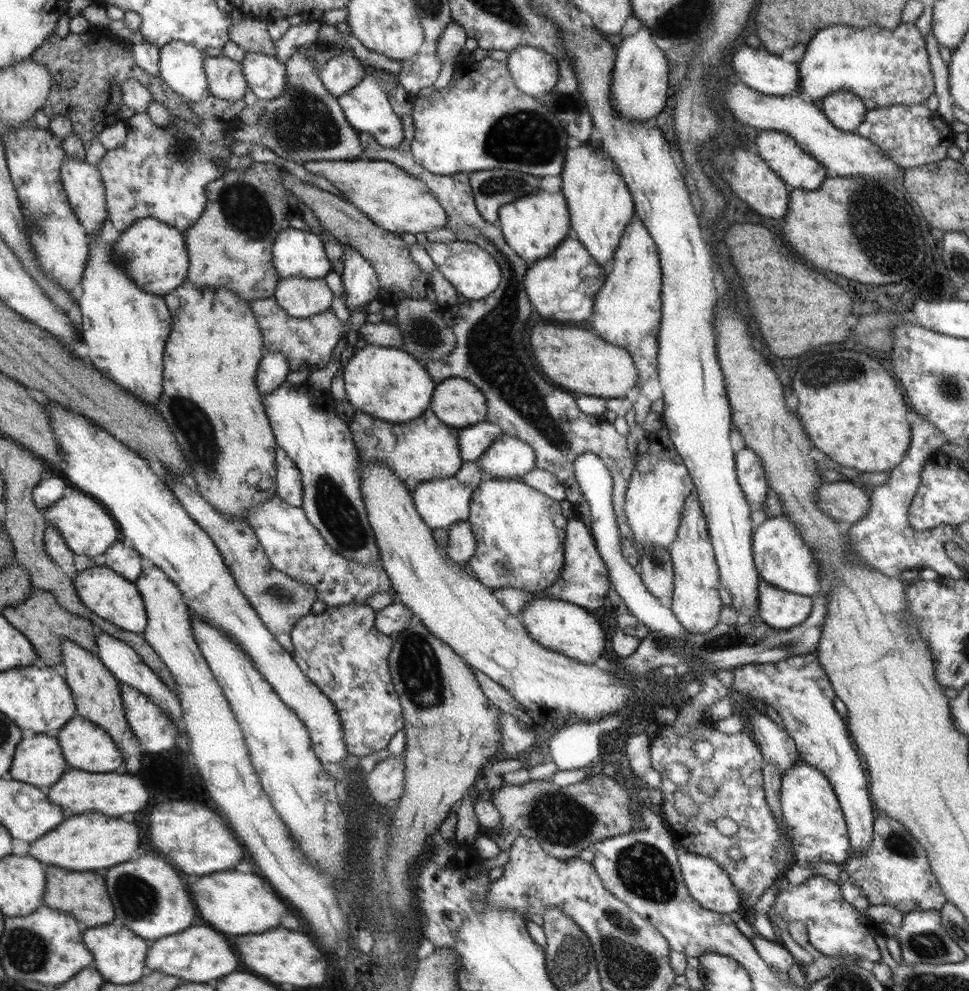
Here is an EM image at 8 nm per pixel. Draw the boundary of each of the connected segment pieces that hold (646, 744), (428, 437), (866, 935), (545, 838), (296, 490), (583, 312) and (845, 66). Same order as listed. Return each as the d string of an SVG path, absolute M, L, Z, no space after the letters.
M644 731L628 736L625 755L628 757L627 760L634 774L638 778L642 778L650 786L650 789L660 790L662 788L662 775L652 769L650 741L651 738Z
M357 411L349 427L360 452L360 461L384 460L412 492L420 483L456 475L464 462L459 429L447 425L431 411L426 412L426 416L423 414L418 419L404 423L391 423Z
M811 876L805 884L789 885L782 888L772 907L785 922L797 920L805 924L812 949L818 954L835 957L838 955L868 959L870 962L882 961L878 944L874 937L881 934L878 923L869 919L865 913L858 912L841 896L841 886L826 876Z
M603 774L564 788L558 788L552 781L532 780L526 784L504 784L484 794L498 809L502 820L496 828L480 827L477 834L492 838L502 853L510 850L515 838L526 837L540 842L550 856L573 859L581 850L592 848L594 843L632 830L628 810L630 794L616 780Z
M278 446L277 459L277 491L276 495L290 505L300 507L304 500L304 488L301 481L301 471L296 462L285 449Z
M577 238L564 239L557 250L545 259L528 266L524 286L534 310L556 322L582 322L589 319L596 306L596 297L608 279L607 268L598 264L597 259Z
M901 22L895 29L870 26L866 30L854 30L854 28L842 26L842 24L826 28L822 32L818 32L818 36L814 36L814 40L810 40L810 44L806 44L806 52L797 64L799 72L798 94L812 102L816 102L833 92L845 90L861 97L869 110L892 105L910 107L924 104L935 89L924 36L918 32L918 27L914 22Z

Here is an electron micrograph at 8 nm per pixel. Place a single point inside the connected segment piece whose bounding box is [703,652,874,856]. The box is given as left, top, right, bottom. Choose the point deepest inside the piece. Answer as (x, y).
(798, 688)

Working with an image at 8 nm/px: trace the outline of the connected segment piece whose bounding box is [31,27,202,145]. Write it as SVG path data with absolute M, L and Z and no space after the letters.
M93 27L86 33L68 33L61 37L55 32L37 48L31 55L38 64L44 64L53 77L52 90L49 92L48 102L41 111L48 116L65 114L72 123L72 130L80 140L89 145L94 128L104 120L119 112L122 104L121 88L128 79L134 78L145 86L153 96L153 100L163 104L173 118L193 121L200 124L202 118L194 113L186 101L177 92L170 88L165 80L151 75L137 66L131 49L126 46L112 31L101 27Z

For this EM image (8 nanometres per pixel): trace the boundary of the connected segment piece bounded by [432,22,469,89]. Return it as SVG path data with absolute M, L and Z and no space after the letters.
M452 22L445 28L444 34L440 36L440 42L436 48L432 48L442 62L442 70L433 84L436 89L446 88L450 84L456 68L454 66L455 58L465 49L464 44L466 44L468 37L462 26Z

